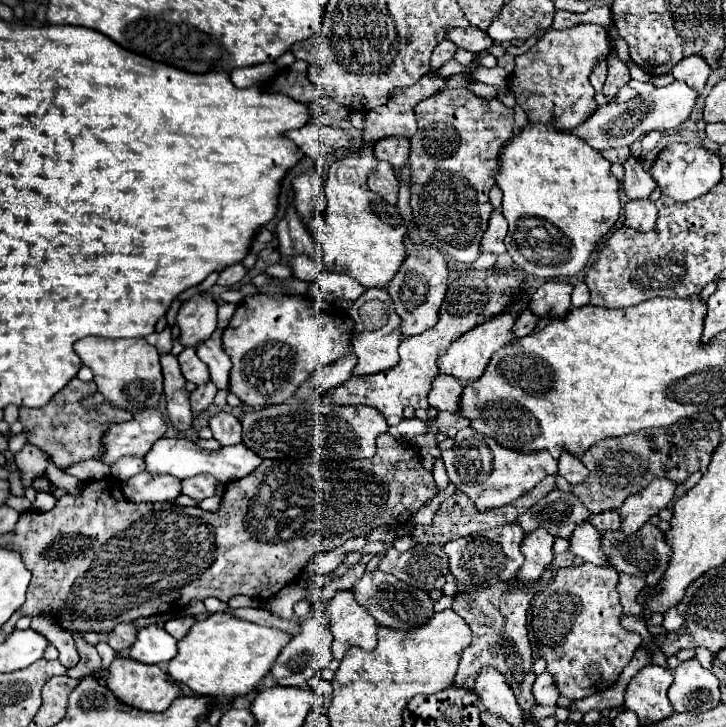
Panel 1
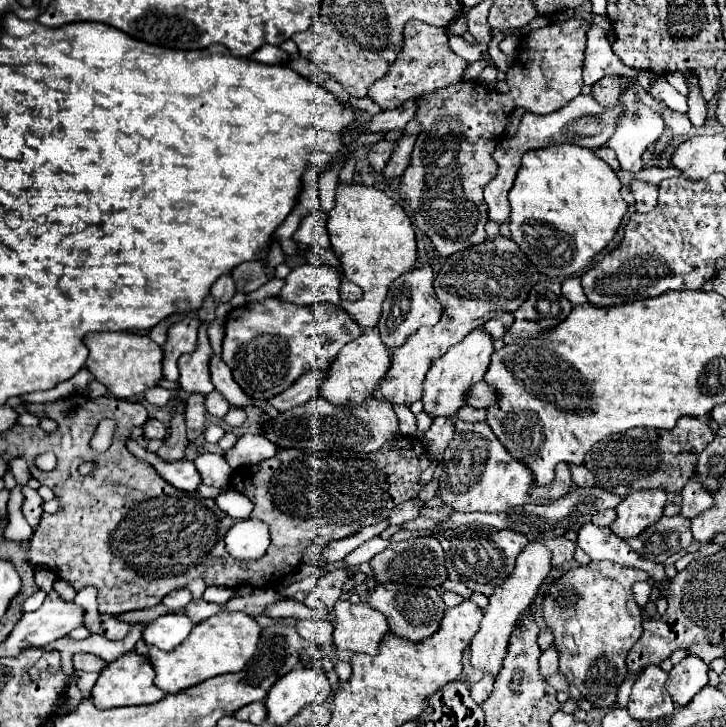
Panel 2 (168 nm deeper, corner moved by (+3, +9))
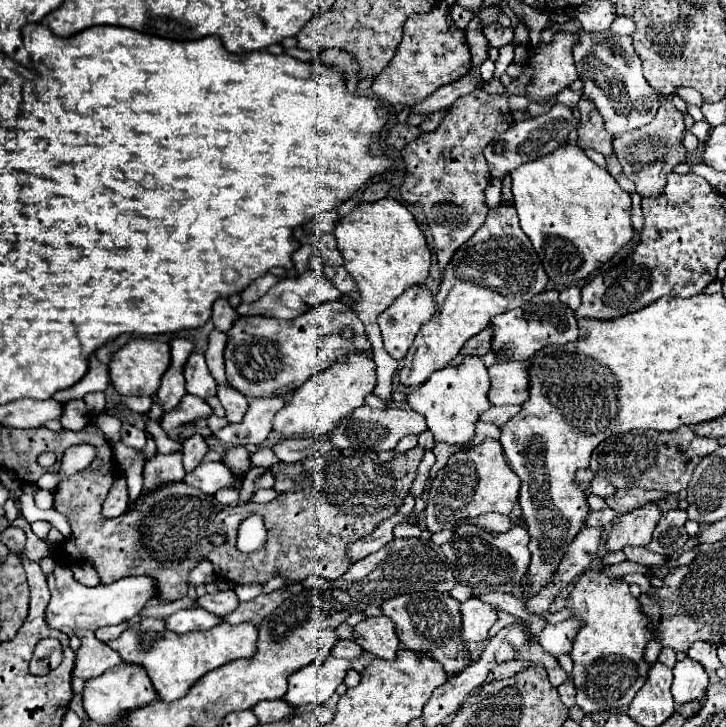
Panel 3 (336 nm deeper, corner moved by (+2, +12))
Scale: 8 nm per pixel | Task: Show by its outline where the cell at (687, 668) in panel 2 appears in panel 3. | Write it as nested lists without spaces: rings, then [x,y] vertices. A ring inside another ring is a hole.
[[[684,658],[674,666],[674,682],[672,682],[672,696],[678,706],[694,700],[702,700],[708,688],[708,674],[704,672],[702,664]]]

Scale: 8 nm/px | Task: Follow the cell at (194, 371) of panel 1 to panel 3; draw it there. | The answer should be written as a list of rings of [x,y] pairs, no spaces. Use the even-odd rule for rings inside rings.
[[[192,354],[184,366],[184,378],[186,378],[186,392],[194,394],[198,398],[208,398],[216,394],[216,386],[214,386],[214,378],[208,372],[206,360],[202,354]]]

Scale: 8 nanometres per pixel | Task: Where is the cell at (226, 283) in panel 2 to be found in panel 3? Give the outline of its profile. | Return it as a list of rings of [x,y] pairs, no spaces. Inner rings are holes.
[[[218,298],[218,300],[214,302],[214,306],[212,306],[212,322],[214,322],[214,326],[216,326],[218,330],[224,330],[224,332],[230,330],[236,318],[238,318],[238,314],[236,314],[234,308],[230,306],[228,298]]]

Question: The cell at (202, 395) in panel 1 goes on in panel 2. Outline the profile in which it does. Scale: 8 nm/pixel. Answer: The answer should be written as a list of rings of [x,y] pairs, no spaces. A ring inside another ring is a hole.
[[[191,395],[187,397],[187,413],[185,413],[185,423],[187,423],[187,439],[195,441],[203,431],[205,431],[205,397],[201,395]]]

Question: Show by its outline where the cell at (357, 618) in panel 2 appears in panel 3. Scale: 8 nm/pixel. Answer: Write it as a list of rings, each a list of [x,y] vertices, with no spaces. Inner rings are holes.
[[[366,616],[360,624],[356,624],[354,642],[360,644],[366,652],[374,654],[376,658],[386,660],[392,660],[400,648],[394,624],[386,616],[372,616],[372,618]]]

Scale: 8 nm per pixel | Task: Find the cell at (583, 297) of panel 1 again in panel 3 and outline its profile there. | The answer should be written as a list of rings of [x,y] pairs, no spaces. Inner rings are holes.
[[[568,286],[560,292],[560,300],[564,304],[568,304],[572,310],[578,310],[580,302],[582,302],[582,294],[580,294],[580,288],[578,286]]]

